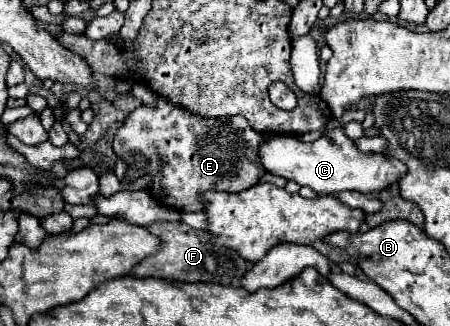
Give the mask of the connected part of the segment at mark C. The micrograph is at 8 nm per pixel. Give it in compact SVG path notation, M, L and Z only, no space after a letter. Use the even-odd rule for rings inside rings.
M342 128L328 132L326 136L306 144L296 136L272 136L262 142L260 150L260 166L268 174L282 176L286 180L294 180L300 186L308 186L318 194L334 194L342 190L358 190L358 192L380 192L386 186L398 182L402 174L406 174L406 166L394 158L386 158L384 154L364 154L354 142L344 134Z

